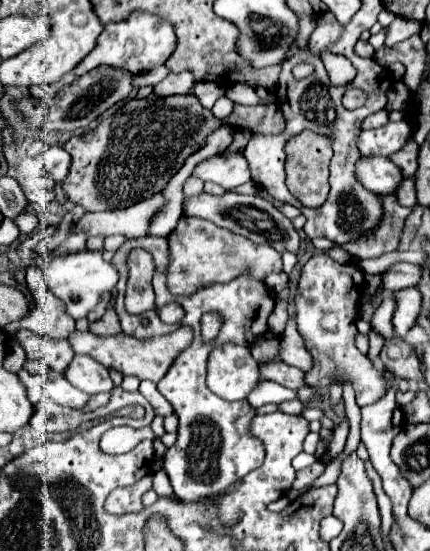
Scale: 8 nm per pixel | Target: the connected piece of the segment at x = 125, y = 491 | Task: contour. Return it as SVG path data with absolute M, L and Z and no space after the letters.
M144 476L140 482L132 484L132 486L124 486L124 488L116 488L104 508L110 514L136 514L138 510L142 510L142 496L152 488L152 476Z

